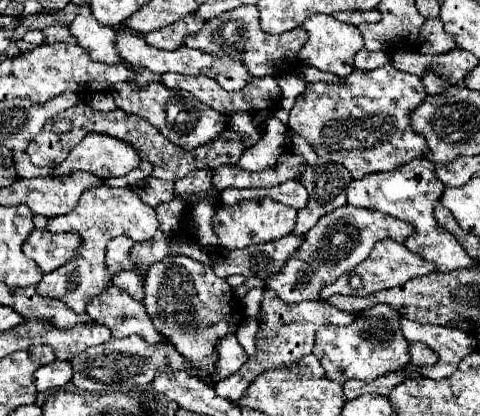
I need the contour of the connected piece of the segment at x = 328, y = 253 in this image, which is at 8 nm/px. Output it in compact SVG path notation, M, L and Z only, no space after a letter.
M352 205L338 207L336 211L330 211L328 215L318 219L316 227L312 227L312 231L306 233L304 243L298 247L296 255L292 255L292 259L288 259L288 263L284 265L284 271L278 271L276 275L266 279L266 287L274 289L278 297L286 303L318 299L320 289L328 283L334 283L340 275L350 273L356 265L360 265L372 251L374 243L378 243L380 239L404 243L404 239L408 239L412 231L414 229L410 223L392 219L390 215L384 215L380 211L356 209Z

